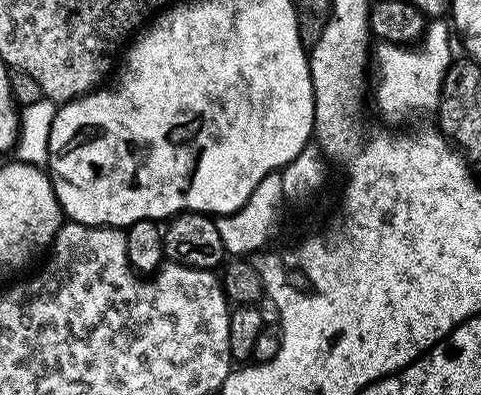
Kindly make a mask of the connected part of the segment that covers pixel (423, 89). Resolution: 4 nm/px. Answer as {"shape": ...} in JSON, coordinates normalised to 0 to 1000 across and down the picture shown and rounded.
{"shape":[[[898,48],[867,116],[796,106],[786,114],[788,124],[786,119],[778,124],[780,273],[796,291],[800,311],[838,319],[852,294],[871,294],[886,273],[911,276],[921,200],[942,157],[942,139],[938,142],[942,81],[921,58],[919,48]]]}

